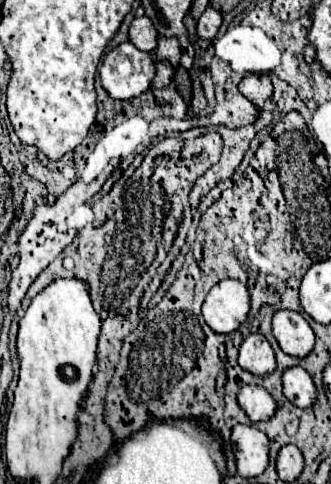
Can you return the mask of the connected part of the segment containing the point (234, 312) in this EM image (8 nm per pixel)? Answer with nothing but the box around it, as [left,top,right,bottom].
[201,280,249,334]

